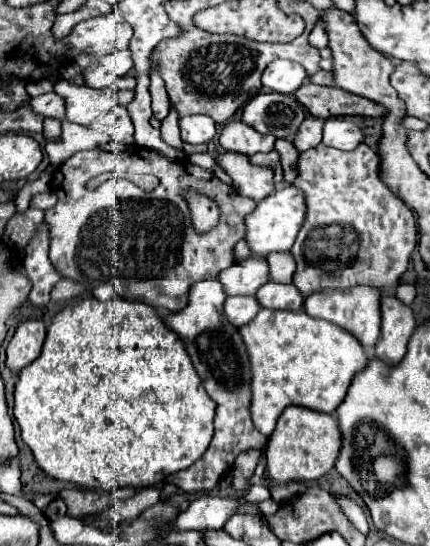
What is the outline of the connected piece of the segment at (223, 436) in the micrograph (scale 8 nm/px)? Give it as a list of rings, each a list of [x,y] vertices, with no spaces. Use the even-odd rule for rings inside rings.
[[[206,279],[198,281],[190,287],[188,293],[188,305],[176,313],[170,313],[164,317],[164,323],[178,333],[182,343],[186,345],[186,351],[196,367],[196,373],[200,375],[204,389],[208,395],[216,401],[216,419],[214,419],[214,437],[208,447],[208,451],[198,459],[198,463],[190,465],[184,471],[178,471],[170,477],[180,489],[196,493],[196,491],[210,491],[218,487],[218,481],[224,473],[228,473],[236,461],[236,457],[242,451],[248,449],[264,449],[266,435],[258,433],[254,429],[248,405],[250,405],[250,371],[246,361],[246,351],[242,345],[242,339],[238,337],[238,329],[232,327],[222,317],[222,301],[226,299],[222,285],[218,279]],[[204,333],[204,341],[200,339]],[[236,335],[236,339],[234,339]]]

